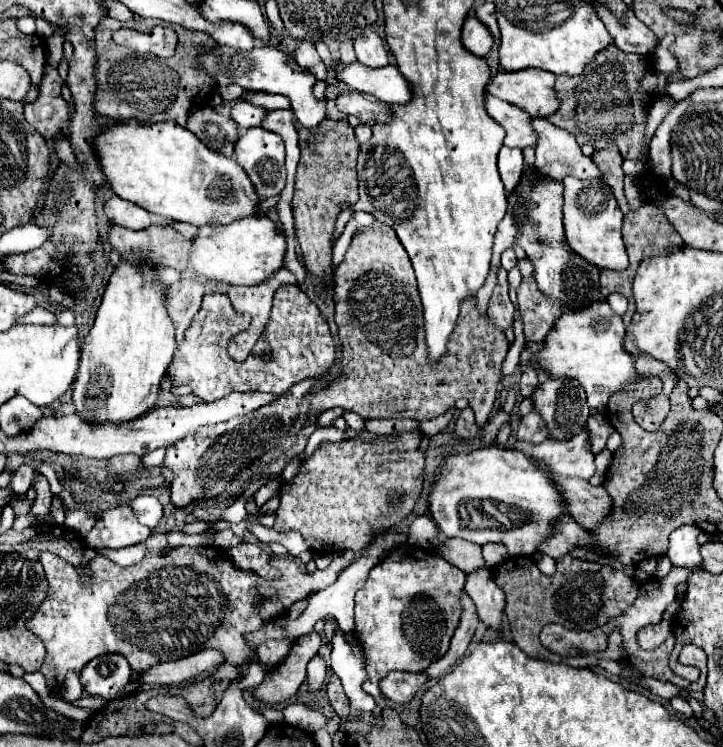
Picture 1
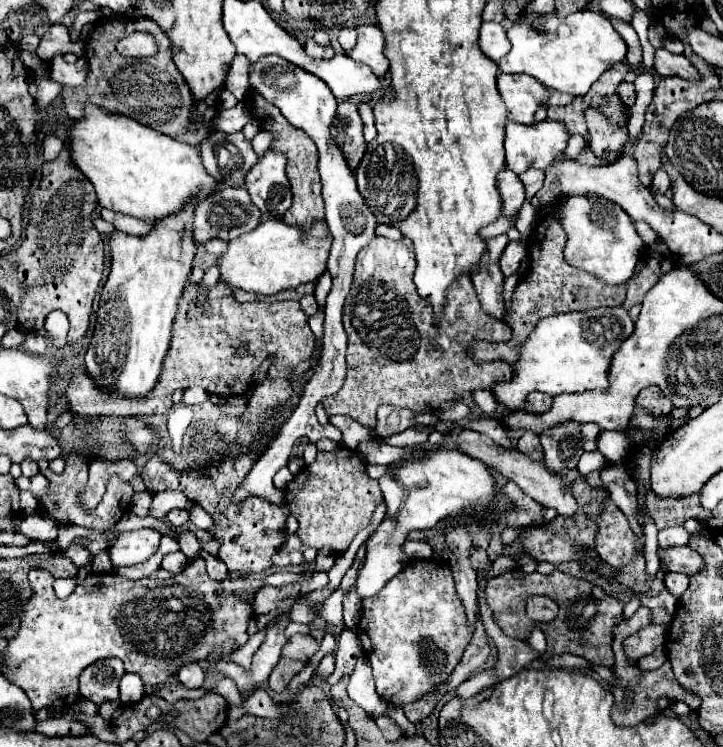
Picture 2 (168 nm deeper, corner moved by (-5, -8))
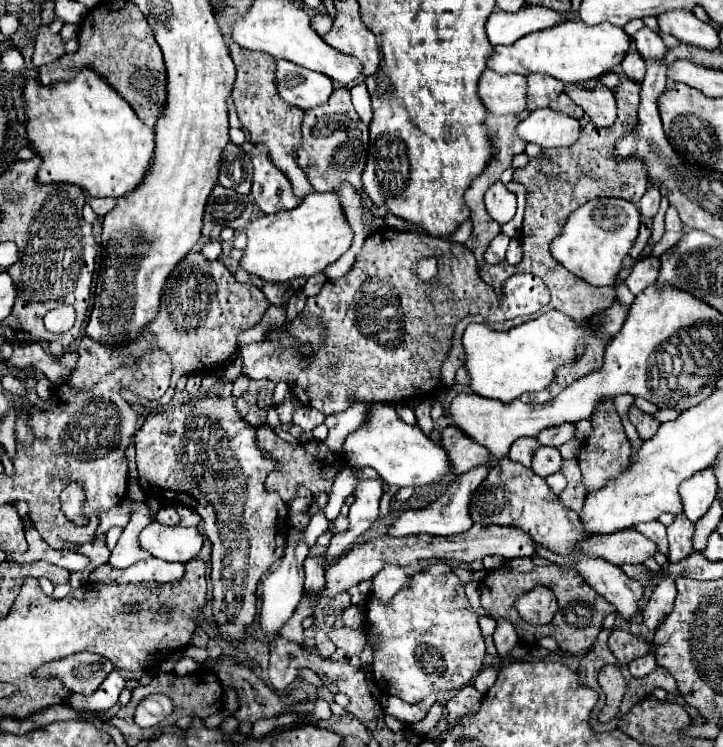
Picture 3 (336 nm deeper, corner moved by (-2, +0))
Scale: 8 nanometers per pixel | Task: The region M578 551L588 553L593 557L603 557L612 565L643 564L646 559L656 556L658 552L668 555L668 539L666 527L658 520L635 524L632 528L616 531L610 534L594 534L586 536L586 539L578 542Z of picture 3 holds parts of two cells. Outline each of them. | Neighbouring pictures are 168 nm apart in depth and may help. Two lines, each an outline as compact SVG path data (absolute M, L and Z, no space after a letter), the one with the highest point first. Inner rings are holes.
M658 520L653 522L642 522L635 524L632 527L638 533L643 534L647 539L651 539L657 544L658 552L663 553L663 555L668 555L668 539L666 536L666 527L663 526Z
M632 528L610 534L586 536L585 540L578 542L578 551L588 553L593 557L603 557L605 561L618 566L623 564L643 564L646 559L655 558L656 554L658 554L657 544Z

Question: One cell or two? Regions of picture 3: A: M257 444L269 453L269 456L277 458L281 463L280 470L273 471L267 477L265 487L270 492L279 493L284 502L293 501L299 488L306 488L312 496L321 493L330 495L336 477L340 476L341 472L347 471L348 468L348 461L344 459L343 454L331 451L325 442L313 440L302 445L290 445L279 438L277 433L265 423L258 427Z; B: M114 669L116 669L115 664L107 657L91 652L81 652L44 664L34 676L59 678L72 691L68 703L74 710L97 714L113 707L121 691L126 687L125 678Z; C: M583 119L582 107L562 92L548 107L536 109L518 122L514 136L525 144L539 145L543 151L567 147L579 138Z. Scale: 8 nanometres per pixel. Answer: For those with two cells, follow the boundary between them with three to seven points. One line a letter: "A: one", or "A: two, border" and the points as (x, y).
A: one
B: two, border (114, 670), (94, 692), (90, 694), (72, 692)
C: two, border (548, 107), (564, 112), (580, 121)

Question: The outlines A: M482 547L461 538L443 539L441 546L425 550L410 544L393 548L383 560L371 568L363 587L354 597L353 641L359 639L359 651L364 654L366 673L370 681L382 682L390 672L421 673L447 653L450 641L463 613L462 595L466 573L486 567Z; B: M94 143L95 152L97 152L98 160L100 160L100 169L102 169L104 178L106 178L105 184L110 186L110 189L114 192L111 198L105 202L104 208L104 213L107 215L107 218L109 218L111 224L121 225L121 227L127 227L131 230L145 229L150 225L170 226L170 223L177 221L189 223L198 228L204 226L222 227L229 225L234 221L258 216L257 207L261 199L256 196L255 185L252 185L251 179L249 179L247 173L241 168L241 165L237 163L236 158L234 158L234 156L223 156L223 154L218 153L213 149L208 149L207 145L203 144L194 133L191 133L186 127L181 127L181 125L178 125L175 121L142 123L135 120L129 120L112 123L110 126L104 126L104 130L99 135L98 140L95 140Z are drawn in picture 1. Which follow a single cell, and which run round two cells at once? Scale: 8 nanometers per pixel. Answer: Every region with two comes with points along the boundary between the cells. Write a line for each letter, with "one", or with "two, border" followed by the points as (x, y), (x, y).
A: two, border (435, 549), (450, 562), (465, 573)
B: two, border (114, 194), (138, 204), (149, 212), (167, 216), (172, 221)

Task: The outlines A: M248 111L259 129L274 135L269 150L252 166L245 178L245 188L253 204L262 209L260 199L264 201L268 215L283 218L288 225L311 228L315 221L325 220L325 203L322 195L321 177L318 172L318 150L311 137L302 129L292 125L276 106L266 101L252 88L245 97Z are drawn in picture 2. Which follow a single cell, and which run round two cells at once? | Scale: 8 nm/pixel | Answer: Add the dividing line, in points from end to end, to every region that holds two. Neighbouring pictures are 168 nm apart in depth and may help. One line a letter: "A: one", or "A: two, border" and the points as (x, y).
A: two, border (269, 149), (272, 148), (285, 158), (285, 175), (292, 198), (283, 217)

